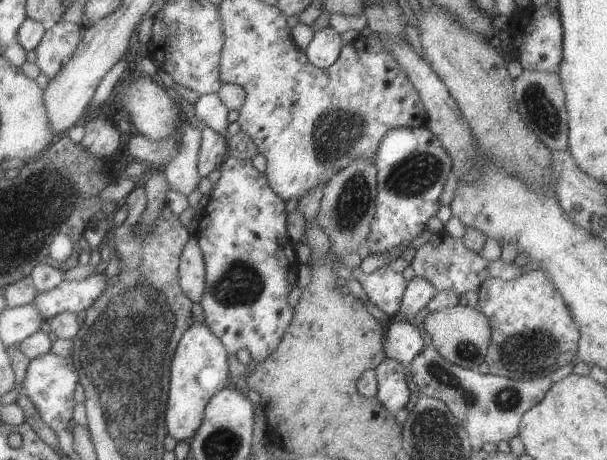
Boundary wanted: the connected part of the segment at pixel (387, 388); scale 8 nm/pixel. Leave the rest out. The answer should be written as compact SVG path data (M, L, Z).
M385 357L375 368L376 399L384 406L390 415L405 406L411 393L407 389L405 373L407 367Z

